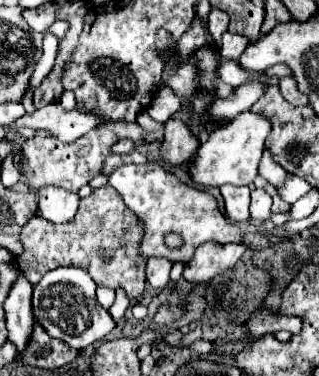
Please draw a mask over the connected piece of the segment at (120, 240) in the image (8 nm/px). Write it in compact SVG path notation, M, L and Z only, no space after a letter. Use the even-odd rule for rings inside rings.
M109 184L93 190L91 196L81 198L79 210L77 210L77 214L71 222L53 224L53 222L47 222L45 218L41 218L41 216L35 216L23 226L23 232L19 234L19 238L21 238L21 244L23 244L23 254L19 254L17 260L19 260L23 274L27 276L27 280L31 284L37 284L53 268L79 266L79 268L85 268L89 272L89 276L95 280L97 286L107 286L107 288L113 288L113 290L115 288L125 290L125 294L131 302L135 302L137 296L141 296L143 290L145 290L147 258L143 258L139 254L139 242L143 240L143 222L139 222L139 218L135 218L135 214L123 204L119 194Z

